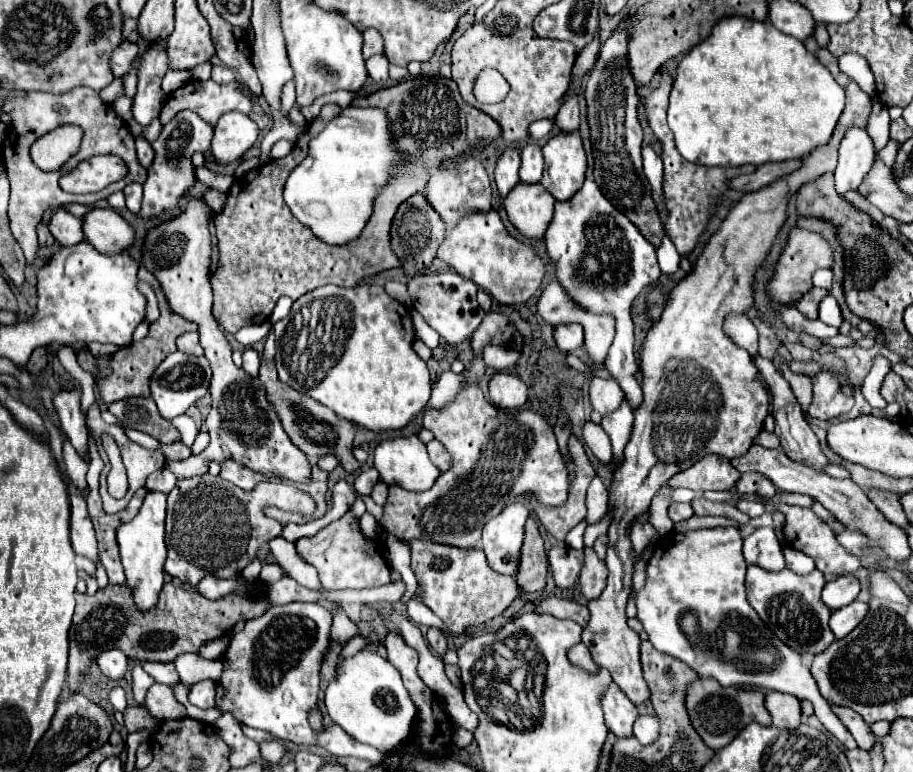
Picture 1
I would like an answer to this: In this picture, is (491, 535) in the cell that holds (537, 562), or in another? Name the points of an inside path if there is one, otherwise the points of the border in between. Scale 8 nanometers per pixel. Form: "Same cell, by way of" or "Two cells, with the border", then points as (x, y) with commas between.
Two cells, with the border (516, 577), (516, 574), (519, 573), (521, 549), (523, 549), (523, 543), (525, 538), (525, 523), (526, 520), (533, 515)

